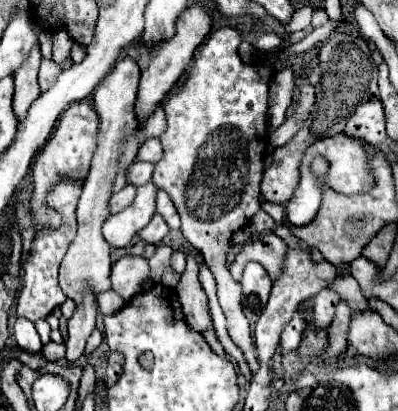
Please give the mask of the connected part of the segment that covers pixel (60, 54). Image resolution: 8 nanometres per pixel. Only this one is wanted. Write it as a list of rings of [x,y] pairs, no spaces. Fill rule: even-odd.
[[[60,30],[60,32],[54,32],[52,34],[54,38],[54,46],[52,46],[52,62],[54,64],[64,64],[68,54],[70,54],[70,48],[74,42],[70,42],[70,36],[66,34],[66,30]]]

